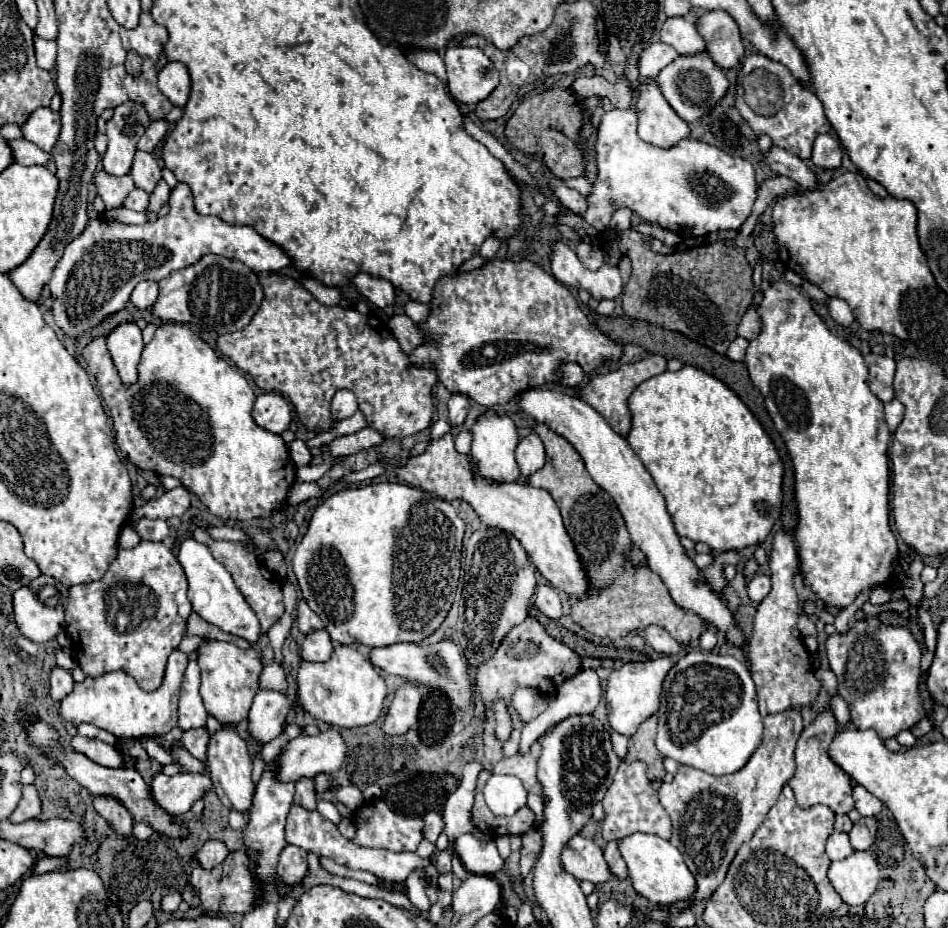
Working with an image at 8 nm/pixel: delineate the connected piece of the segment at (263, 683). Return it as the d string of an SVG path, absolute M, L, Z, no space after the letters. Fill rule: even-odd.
M269 664L263 668L261 676L259 676L259 688L261 690L277 690L277 692L285 692L287 690L287 678L285 672L279 664Z

